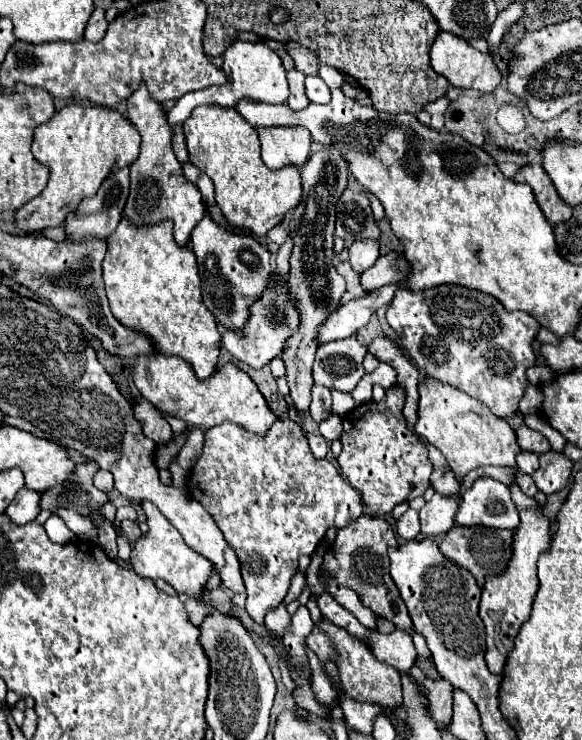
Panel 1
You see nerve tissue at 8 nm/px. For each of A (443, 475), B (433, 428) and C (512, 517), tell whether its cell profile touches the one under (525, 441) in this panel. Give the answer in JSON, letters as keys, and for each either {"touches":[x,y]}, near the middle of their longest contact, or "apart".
{"A":"apart","B":{"touches":[516,441]},"C":"apart"}

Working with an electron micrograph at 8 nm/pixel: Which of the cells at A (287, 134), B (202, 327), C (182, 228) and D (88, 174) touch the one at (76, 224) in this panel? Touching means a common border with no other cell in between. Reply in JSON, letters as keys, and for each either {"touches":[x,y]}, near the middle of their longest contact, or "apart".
{"A":"apart","B":{"touches":[116,228]},"C":{"touches":[128,194]},"D":{"touches":[95,193]}}

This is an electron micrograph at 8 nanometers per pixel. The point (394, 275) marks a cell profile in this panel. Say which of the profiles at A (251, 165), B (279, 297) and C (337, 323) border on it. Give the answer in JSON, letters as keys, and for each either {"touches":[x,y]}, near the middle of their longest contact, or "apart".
{"A":"apart","B":"apart","C":{"touches":[383,286]}}

